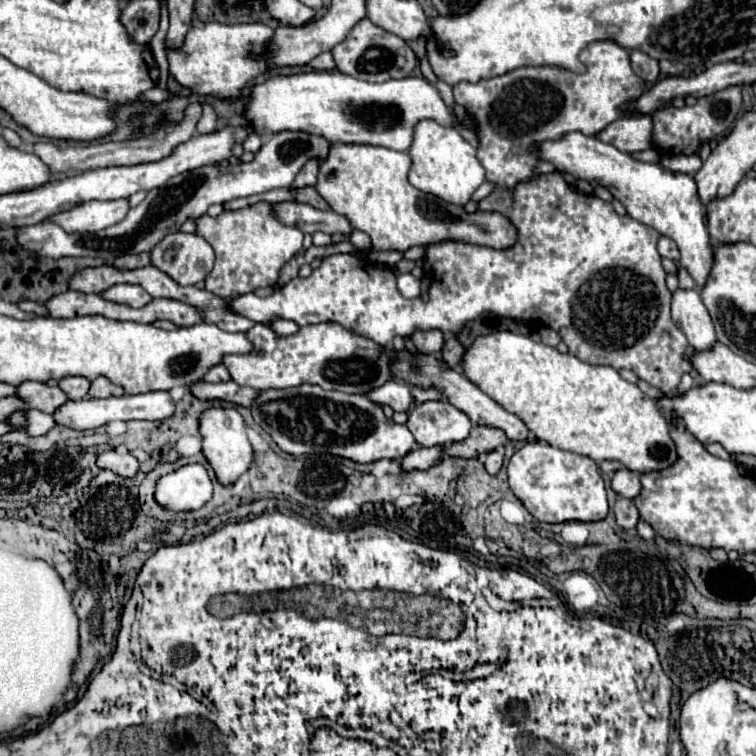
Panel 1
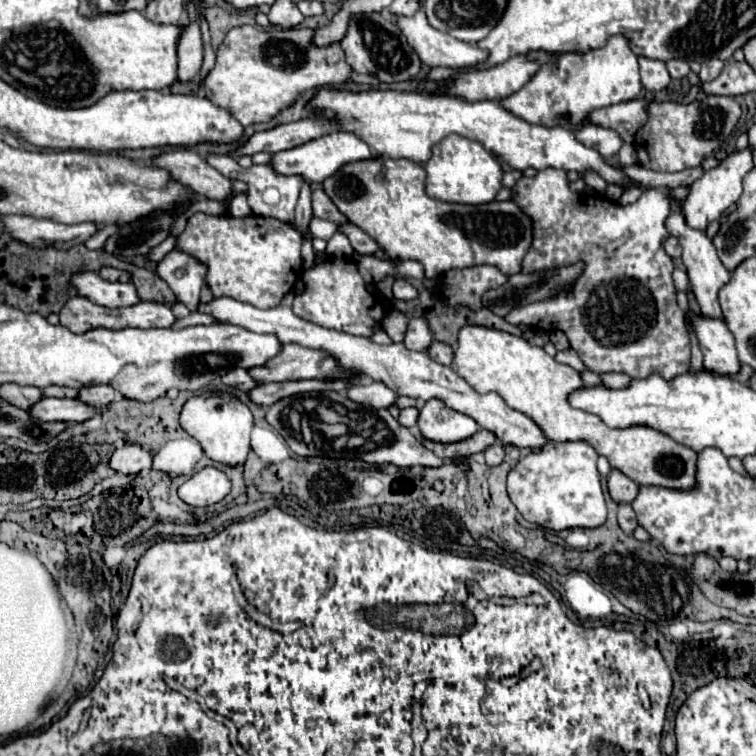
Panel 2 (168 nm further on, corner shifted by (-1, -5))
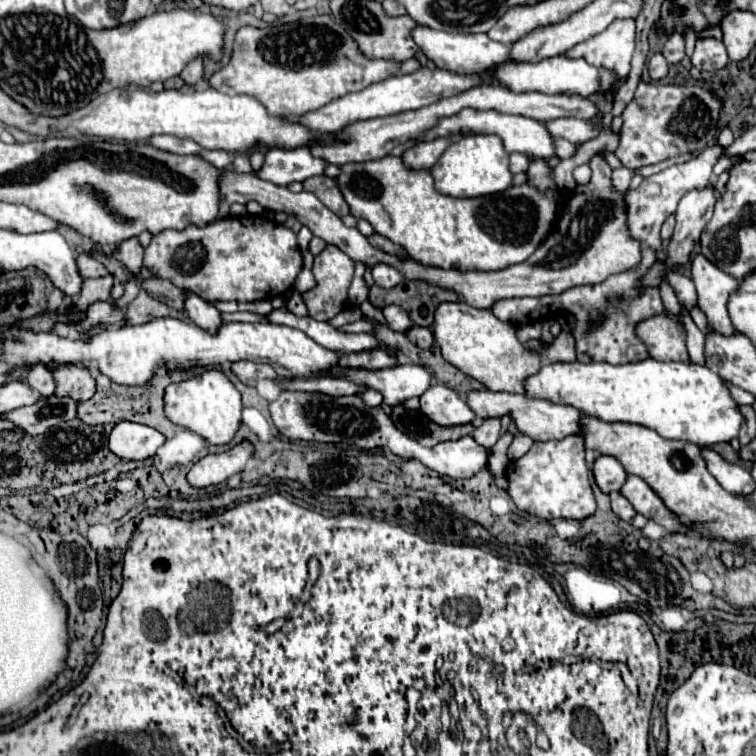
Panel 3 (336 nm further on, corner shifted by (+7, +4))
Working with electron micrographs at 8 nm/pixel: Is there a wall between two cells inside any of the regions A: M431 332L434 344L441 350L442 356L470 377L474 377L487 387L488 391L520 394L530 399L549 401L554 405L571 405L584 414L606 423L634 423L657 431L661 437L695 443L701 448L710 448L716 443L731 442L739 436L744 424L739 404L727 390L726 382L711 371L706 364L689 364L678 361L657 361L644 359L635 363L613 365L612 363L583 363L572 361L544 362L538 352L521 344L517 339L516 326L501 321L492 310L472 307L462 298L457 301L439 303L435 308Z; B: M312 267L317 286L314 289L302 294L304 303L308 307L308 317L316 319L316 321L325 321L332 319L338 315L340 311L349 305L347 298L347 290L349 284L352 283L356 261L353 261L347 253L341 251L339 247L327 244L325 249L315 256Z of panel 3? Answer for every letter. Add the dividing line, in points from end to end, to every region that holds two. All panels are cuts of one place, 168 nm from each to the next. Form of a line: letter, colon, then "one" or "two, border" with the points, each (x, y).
A: two, border (543, 361), (535, 372), (522, 381), (524, 393)
B: one

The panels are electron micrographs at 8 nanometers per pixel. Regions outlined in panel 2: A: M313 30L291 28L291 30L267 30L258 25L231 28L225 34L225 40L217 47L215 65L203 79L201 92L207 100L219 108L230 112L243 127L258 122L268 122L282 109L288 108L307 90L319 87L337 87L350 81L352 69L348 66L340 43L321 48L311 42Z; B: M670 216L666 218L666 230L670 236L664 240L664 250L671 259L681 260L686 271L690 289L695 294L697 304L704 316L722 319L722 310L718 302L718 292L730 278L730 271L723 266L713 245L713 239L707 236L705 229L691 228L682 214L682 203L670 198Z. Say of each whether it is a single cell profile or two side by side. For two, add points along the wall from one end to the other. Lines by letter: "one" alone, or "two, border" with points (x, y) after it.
A: one
B: two, border (670, 236), (672, 235), (677, 240), (681, 248), (680, 259)

